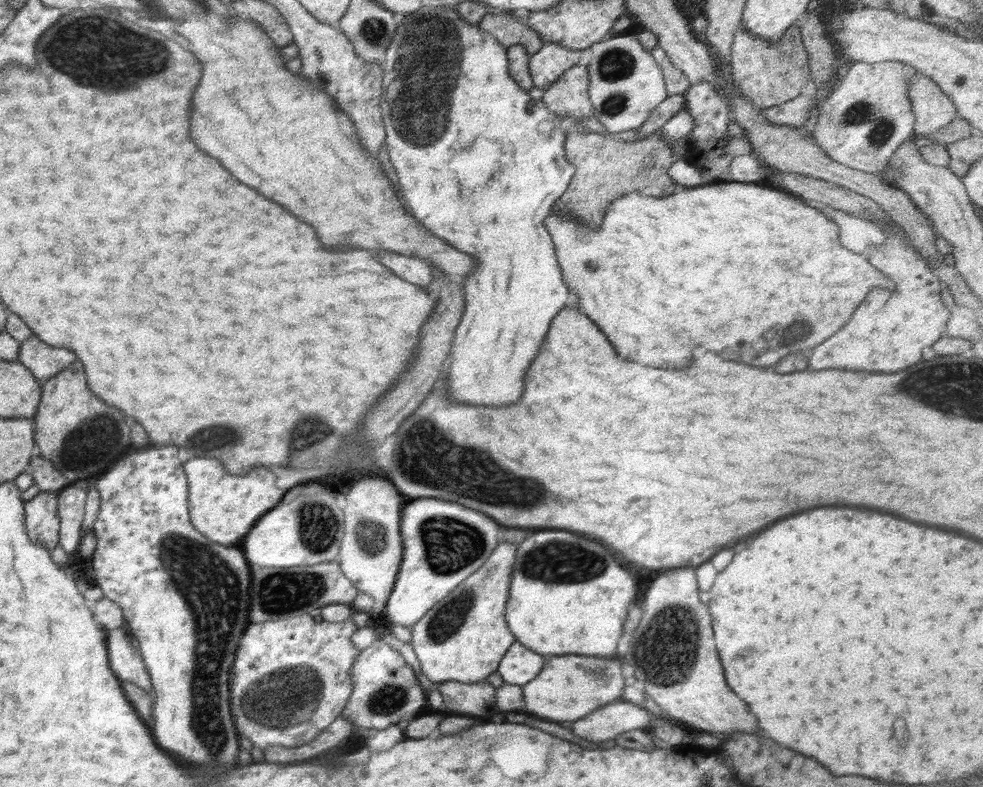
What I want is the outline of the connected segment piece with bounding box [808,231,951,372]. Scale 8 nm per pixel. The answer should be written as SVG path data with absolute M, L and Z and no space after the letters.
M888 231L882 246L870 246L868 262L882 270L894 284L894 290L872 288L854 316L828 340L818 343L809 357L808 369L842 368L848 371L898 372L922 360L924 348L944 336L949 311L942 303L940 280L931 271L920 253L902 235Z

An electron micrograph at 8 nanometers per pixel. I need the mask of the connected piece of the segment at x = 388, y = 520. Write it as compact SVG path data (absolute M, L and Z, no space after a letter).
M366 476L354 480L349 487L344 507L345 533L343 534L337 560L340 568L359 590L374 600L374 617L384 614L384 606L392 592L404 554L400 536L402 504L404 498L387 478Z

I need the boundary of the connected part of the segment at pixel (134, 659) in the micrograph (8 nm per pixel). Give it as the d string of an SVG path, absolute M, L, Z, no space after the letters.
M125 624L109 632L109 657L114 672L125 682L142 687L152 695L153 685L141 653L132 647L131 635Z

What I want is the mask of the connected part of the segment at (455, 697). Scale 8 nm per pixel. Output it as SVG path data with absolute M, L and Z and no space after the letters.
M486 680L475 683L448 681L436 686L443 696L443 713L489 720L501 710L495 701L496 688Z

